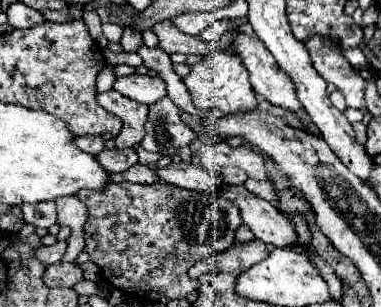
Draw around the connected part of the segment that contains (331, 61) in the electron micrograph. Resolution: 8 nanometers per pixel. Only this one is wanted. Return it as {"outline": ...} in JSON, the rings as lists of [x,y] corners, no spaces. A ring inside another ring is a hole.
{"outline":[[[327,37],[309,39],[305,47],[309,49],[317,73],[321,73],[321,77],[325,77],[327,83],[333,83],[345,95],[349,107],[365,111],[365,99],[363,99],[365,79],[351,69],[347,59],[343,59],[341,49],[333,45]]]}

